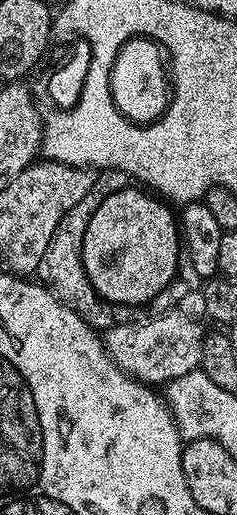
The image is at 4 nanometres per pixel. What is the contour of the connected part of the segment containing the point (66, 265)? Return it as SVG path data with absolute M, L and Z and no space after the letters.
M108 170L100 173L95 179L95 187L88 192L85 200L77 200L77 204L73 204L73 208L69 208L69 212L63 214L61 224L57 224L57 232L53 232L53 240L49 240L49 248L45 248L45 256L41 256L41 264L37 271L38 281L51 291L51 295L59 302L64 300L69 300L69 303L75 302L74 308L73 304L69 304L68 308L73 312L83 310L87 314L87 318L93 318L93 323L97 322L98 331L99 324L103 324L103 332L107 331L107 312L105 312L105 318L95 316L97 303L101 299L98 292L93 288L83 263L85 228L89 228L89 220L93 220L93 212L97 212L97 208L105 196L109 196L118 190L128 189L128 186L129 179L125 172Z

